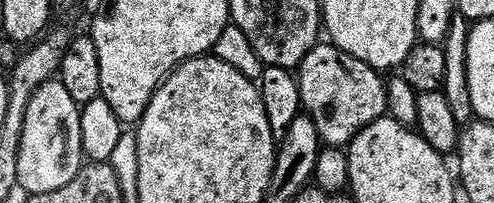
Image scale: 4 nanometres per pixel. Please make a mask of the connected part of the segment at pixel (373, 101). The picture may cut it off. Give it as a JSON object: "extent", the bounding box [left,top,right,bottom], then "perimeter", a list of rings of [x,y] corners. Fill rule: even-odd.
{"extent":[298,42,388,149],"perimeter":[[[331,42],[317,43],[306,54],[298,69],[300,103],[303,111],[318,126],[325,145],[343,149],[352,143],[370,122],[381,120],[388,110],[388,85],[385,77],[366,62],[346,54]]]}

